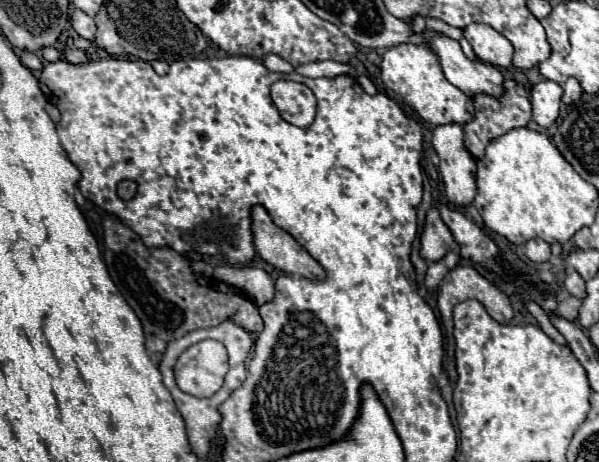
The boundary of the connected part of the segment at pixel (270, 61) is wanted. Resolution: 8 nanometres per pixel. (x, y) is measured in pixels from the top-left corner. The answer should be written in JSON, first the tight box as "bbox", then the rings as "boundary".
{"bbox":[261,55,293,73],"boundary":[[[265,55],[265,57],[261,57],[261,63],[269,71],[279,71],[279,73],[291,73],[293,71],[293,65],[289,65],[285,59],[281,59],[277,55]]]}

